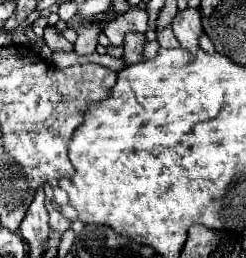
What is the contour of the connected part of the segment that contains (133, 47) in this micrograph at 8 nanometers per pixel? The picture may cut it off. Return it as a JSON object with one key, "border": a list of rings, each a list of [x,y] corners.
{"border":[[[127,32],[123,42],[123,62],[125,66],[143,62],[143,46],[145,46],[145,34],[141,32]]]}

